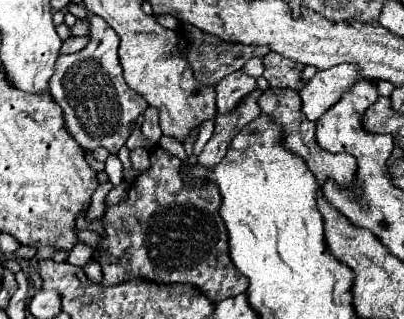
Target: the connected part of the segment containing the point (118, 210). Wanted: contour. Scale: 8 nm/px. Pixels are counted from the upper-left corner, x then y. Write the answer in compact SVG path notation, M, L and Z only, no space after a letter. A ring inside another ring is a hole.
M161 147L151 151L151 163L153 163L151 169L141 173L133 181L135 187L131 187L129 197L117 205L111 205L105 217L101 219L107 231L107 237L101 239L99 243L99 259L97 259L99 265L103 267L101 283L115 285L115 283L123 283L133 277L143 277L147 281L155 281L163 285L185 283L185 285L191 285L195 291L203 293L205 297L209 297L213 303L245 293L249 287L247 277L233 265L229 257L229 247L227 247L229 237L227 237L225 223L219 215L219 207L221 207L219 191L203 191L205 185L201 187L185 185L179 177L181 161ZM135 227L139 227L141 233L145 235L141 247L133 247L131 243L131 229Z

